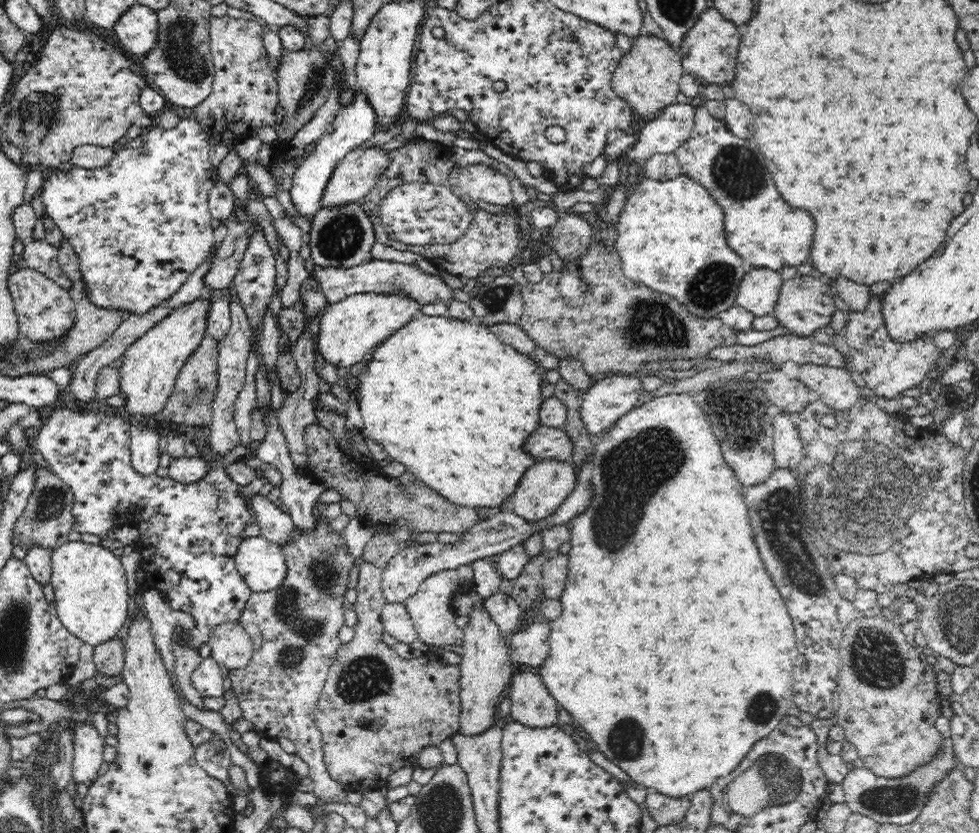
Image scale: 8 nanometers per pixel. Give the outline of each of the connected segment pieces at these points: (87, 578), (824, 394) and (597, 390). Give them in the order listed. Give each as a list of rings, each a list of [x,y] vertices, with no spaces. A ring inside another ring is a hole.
[[[81,540],[68,541],[51,552],[51,577],[49,582],[54,590],[57,617],[64,628],[93,647],[114,638],[126,622],[130,590],[127,574],[121,560],[112,553],[110,548],[104,548],[96,543],[89,544]]]
[[[804,364],[801,366],[800,380],[813,395],[838,410],[852,408],[866,391],[852,379],[846,368]]]
[[[631,375],[601,377],[582,392],[579,411],[584,428],[600,436],[636,406],[643,393],[640,379]]]

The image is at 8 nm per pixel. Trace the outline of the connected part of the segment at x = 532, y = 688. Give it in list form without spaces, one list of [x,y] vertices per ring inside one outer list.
[[[518,673],[510,682],[510,715],[532,728],[558,725],[559,703],[550,695],[544,679],[534,673]]]

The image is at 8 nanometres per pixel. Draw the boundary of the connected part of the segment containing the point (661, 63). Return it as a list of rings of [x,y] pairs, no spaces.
[[[642,32],[631,38],[631,48],[618,62],[612,77],[612,88],[634,107],[634,116],[641,123],[654,118],[661,108],[676,102],[680,77],[684,69],[682,57],[672,44],[656,34]]]

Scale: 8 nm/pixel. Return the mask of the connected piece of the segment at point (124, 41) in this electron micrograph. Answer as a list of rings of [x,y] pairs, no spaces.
[[[134,3],[114,26],[116,38],[132,54],[146,54],[156,44],[159,22],[156,11]]]

